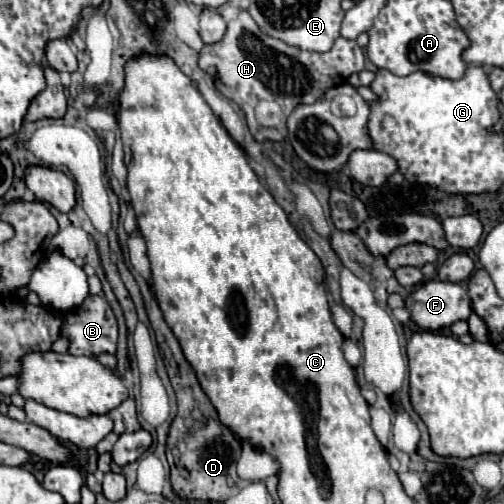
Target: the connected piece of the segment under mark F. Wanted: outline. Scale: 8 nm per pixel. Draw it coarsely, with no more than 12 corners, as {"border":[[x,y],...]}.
{"border":[[423,282],[405,300],[425,330],[467,320],[467,290]]}

